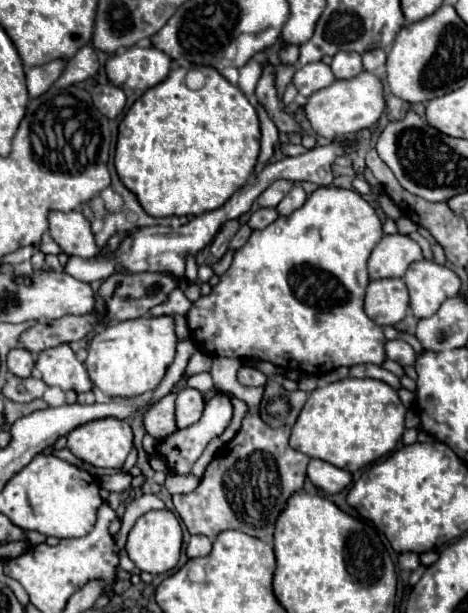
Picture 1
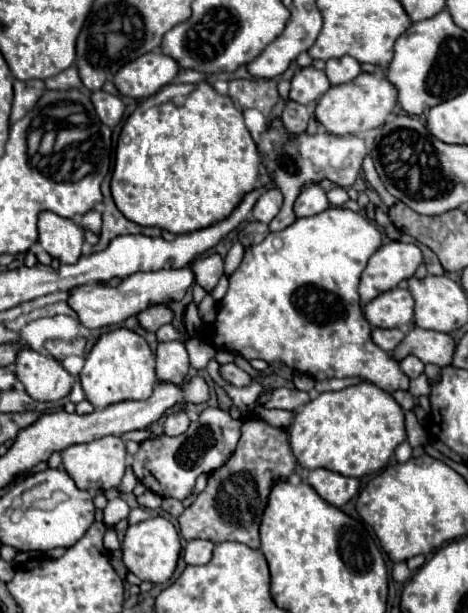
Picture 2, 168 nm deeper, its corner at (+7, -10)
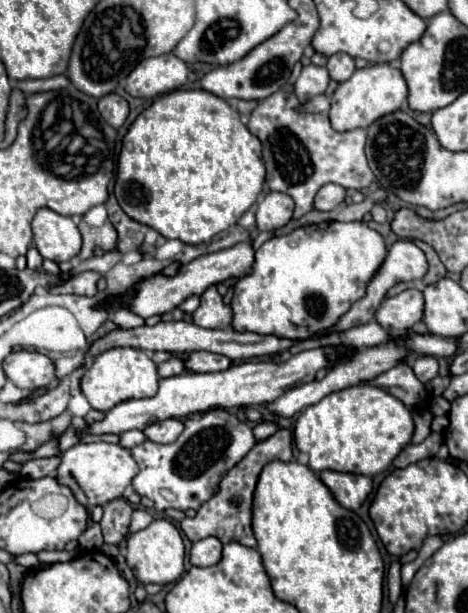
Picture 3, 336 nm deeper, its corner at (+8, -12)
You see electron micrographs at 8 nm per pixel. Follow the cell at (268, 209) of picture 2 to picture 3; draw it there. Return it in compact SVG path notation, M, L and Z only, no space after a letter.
M268 192L256 204L258 230L274 230L284 226L292 218L294 202L284 192Z

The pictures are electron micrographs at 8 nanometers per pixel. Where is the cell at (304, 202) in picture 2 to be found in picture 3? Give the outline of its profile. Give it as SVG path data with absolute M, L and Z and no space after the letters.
M326 184L314 196L314 210L334 210L346 198L346 190L338 184Z

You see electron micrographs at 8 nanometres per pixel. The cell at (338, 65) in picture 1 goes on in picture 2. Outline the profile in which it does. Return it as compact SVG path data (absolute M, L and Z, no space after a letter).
M351 56L331 58L327 60L327 66L325 66L325 74L333 86L351 82L359 72L361 72L361 64Z

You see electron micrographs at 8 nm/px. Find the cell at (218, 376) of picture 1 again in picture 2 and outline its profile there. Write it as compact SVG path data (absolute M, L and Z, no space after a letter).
M243 420L241 440L231 458L215 472L209 474L207 488L193 500L179 516L179 528L185 540L235 540L249 548L259 548L259 522L267 506L267 496L277 478L287 480L295 470L295 456L289 446L285 428L273 428L263 420Z

